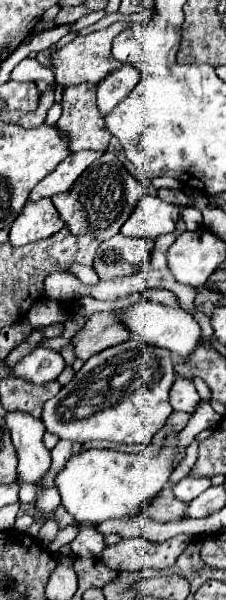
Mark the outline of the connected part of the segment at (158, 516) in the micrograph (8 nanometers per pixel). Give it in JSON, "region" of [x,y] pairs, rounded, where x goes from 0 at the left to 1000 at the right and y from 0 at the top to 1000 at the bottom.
{"region":[[[743,810],[735,817],[717,817],[717,823],[681,827],[681,837],[646,837],[646,847],[628,843],[628,857],[690,867],[690,870],[805,867],[823,843],[832,843],[823,837],[796,837],[770,830],[761,813]]]}

